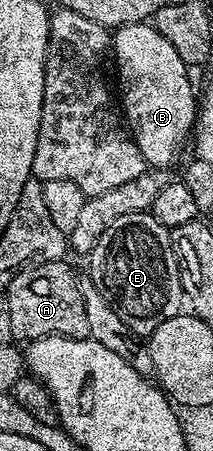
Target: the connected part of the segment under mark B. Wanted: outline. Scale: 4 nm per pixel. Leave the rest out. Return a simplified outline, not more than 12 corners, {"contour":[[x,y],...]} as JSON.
{"contour":[[154,29],[112,36],[120,108],[147,165],[194,130],[188,65]]}

